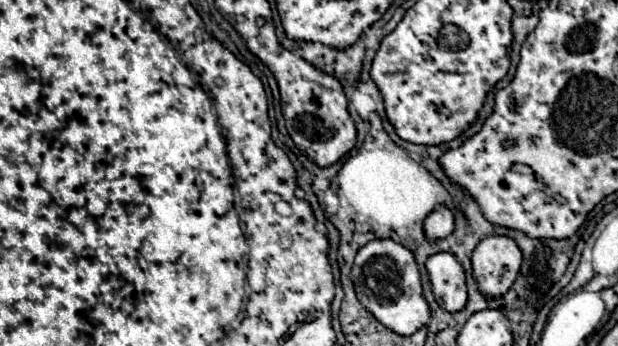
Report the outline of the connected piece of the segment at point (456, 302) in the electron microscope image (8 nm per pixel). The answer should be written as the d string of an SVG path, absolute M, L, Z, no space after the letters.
M436 253L426 261L430 287L434 299L446 311L462 311L468 299L466 275L462 265L450 253Z

